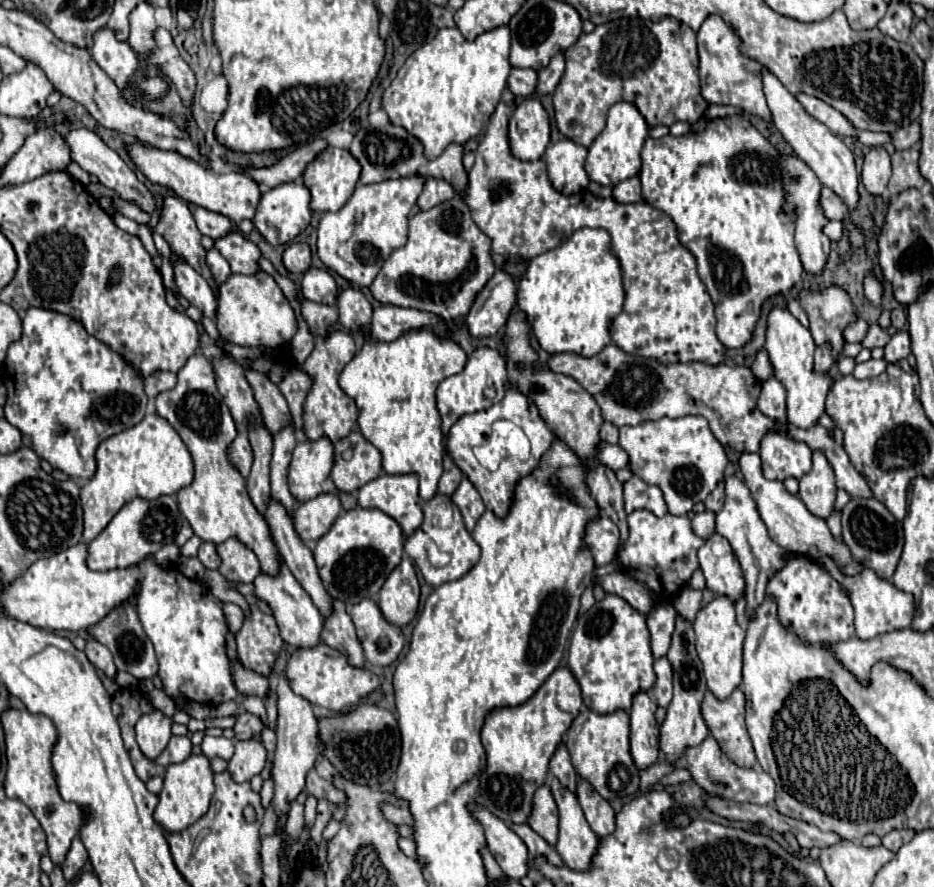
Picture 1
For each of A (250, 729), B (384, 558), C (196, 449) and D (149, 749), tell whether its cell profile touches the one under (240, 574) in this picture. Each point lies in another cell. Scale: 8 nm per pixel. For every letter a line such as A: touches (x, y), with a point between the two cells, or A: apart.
A: apart
B: apart
C: touches (246, 546)
D: apart

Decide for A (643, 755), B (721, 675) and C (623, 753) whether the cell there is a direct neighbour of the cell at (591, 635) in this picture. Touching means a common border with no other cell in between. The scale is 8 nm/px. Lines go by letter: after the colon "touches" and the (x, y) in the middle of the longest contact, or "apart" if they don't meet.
A: touches (635, 695)
B: apart
C: touches (607, 713)

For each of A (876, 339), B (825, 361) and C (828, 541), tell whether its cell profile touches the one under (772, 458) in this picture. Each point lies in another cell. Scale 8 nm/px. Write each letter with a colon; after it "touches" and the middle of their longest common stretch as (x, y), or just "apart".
A: apart
B: apart
C: touches (763, 474)

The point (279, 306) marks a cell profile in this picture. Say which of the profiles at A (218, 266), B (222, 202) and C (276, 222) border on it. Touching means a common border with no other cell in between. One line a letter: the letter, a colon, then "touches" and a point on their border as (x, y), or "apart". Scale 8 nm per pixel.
A: touches (226, 279)
B: apart
C: apart

